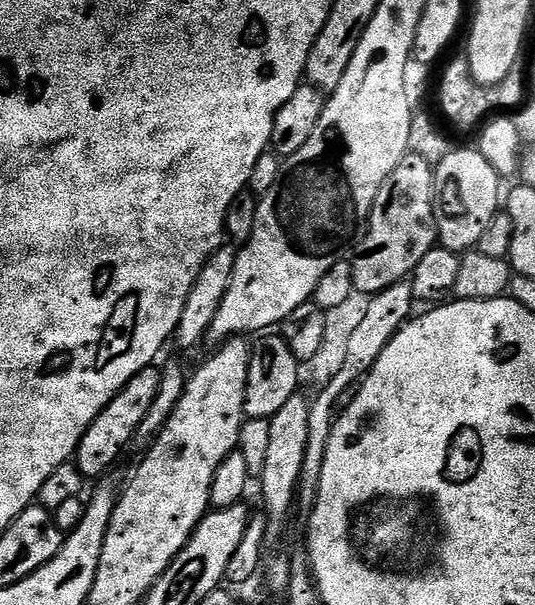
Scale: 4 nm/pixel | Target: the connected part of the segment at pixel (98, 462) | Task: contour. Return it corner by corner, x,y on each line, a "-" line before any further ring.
150,367
139,371
139,375
135,375
131,383
127,383
127,387
123,387
123,391
119,391
119,395
111,399
111,403
107,403
107,407
95,419
95,423
91,423
91,427
83,435
75,454
77,470
86,479
104,478
108,474
105,472
120,459
121,452
129,444
134,444
139,431
139,423
143,423
147,411
151,411
151,403
155,403
155,395
159,395
160,382
160,368

